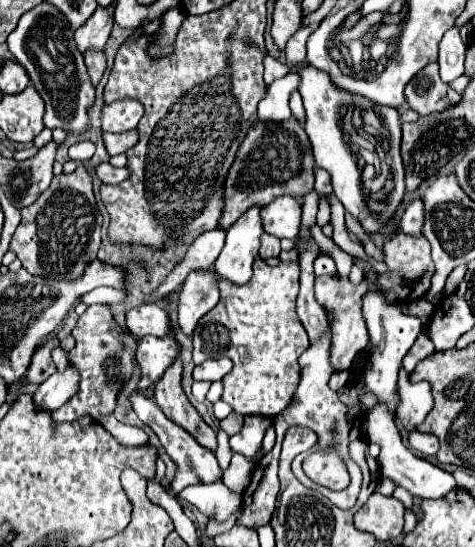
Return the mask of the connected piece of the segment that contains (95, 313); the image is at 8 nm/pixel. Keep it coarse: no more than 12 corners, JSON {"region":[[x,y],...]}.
{"region":[[106,305],[88,307],[68,353],[82,379],[52,413],[100,417],[132,375],[136,339]]}

